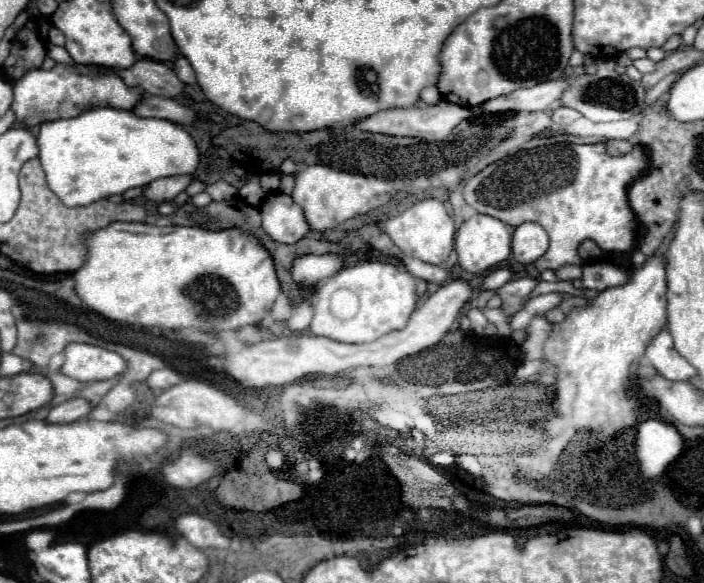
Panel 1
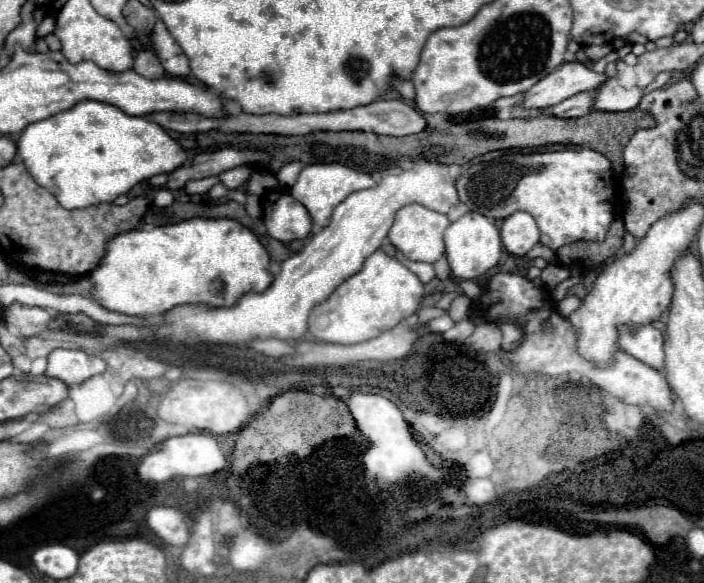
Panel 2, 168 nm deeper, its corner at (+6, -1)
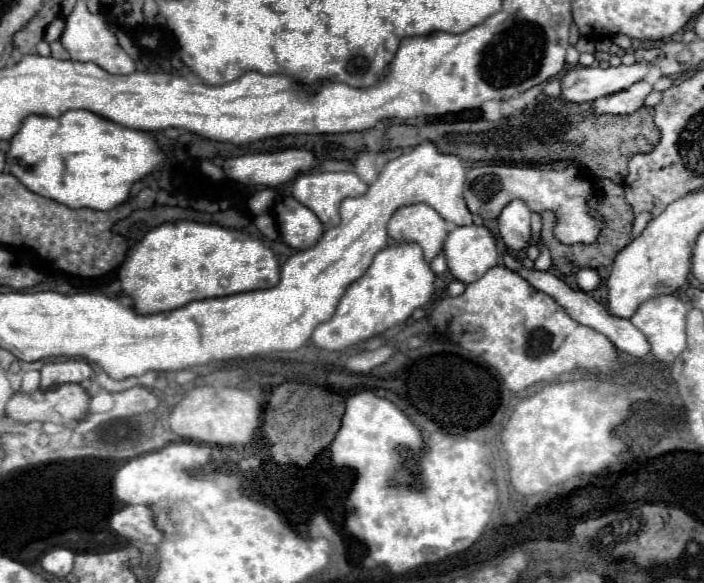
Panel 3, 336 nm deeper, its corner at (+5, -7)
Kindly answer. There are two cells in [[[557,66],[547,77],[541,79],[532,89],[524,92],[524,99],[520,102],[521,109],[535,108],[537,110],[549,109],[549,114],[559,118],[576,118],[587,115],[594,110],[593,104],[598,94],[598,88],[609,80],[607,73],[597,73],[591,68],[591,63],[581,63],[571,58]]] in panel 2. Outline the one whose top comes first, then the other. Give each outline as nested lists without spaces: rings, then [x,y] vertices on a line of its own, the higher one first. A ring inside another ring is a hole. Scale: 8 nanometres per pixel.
[[[574,58],[570,60],[571,63],[569,60],[564,61],[547,77],[533,85],[532,89],[524,92],[524,99],[519,107],[546,110],[573,95],[598,90],[610,78],[605,72],[593,71],[591,63],[581,63]]]
[[[598,90],[573,95],[573,97],[550,107],[549,114],[559,118],[583,117],[583,115],[587,115],[587,113],[594,110],[593,104],[597,94]]]

